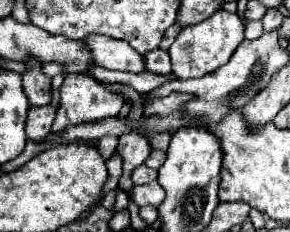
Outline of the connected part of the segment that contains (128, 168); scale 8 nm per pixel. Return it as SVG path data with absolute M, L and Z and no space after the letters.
M131 131L131 133L125 133L119 137L119 145L117 145L117 155L123 159L123 175L119 179L119 187L123 191L129 193L131 192L131 173L135 167L143 165L145 159L149 157L151 153L151 145L147 141L147 137Z

